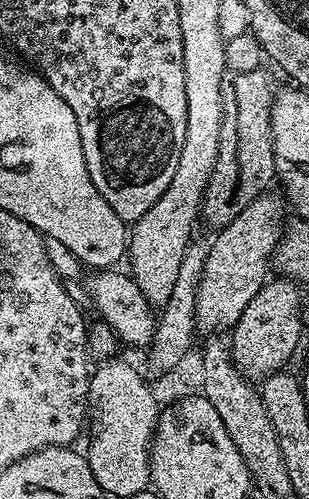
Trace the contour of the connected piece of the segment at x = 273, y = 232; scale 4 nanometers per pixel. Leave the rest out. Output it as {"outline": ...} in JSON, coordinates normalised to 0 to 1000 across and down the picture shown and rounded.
{"outline":[[[848,387],[761,443],[748,443],[735,453],[712,457],[702,471],[676,487],[676,513],[663,525],[663,537],[650,549],[650,569],[638,575],[638,653],[657,665],[715,667],[725,659],[751,659],[786,635],[786,619],[812,611],[812,603],[838,587],[838,579],[864,565],[867,543],[877,543],[877,513],[896,495],[896,485],[909,479],[916,461],[916,437],[909,439],[909,407],[874,387]]]}

